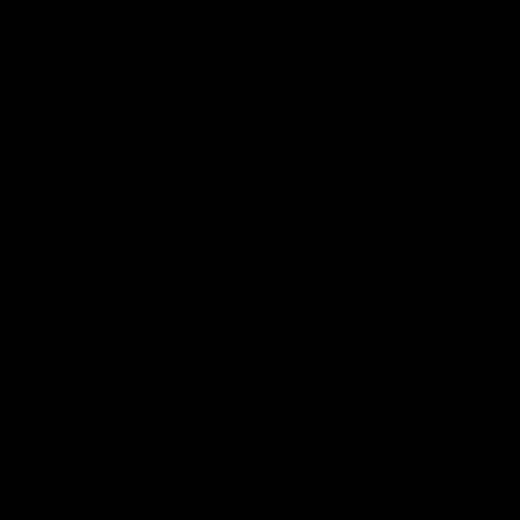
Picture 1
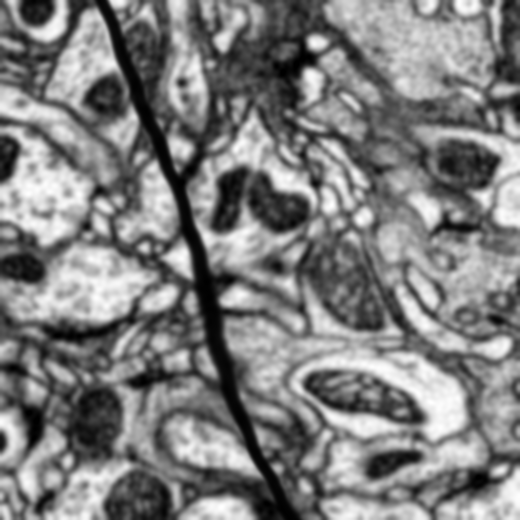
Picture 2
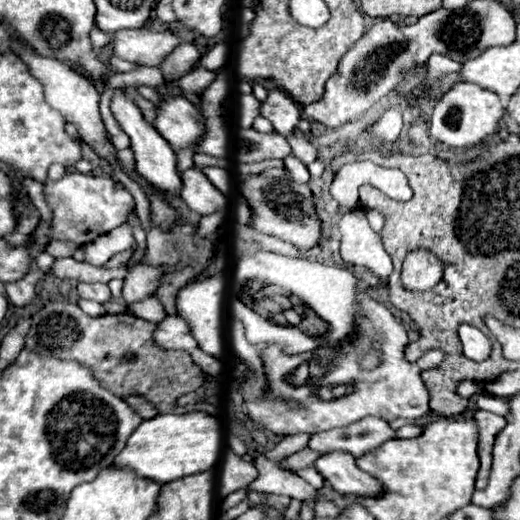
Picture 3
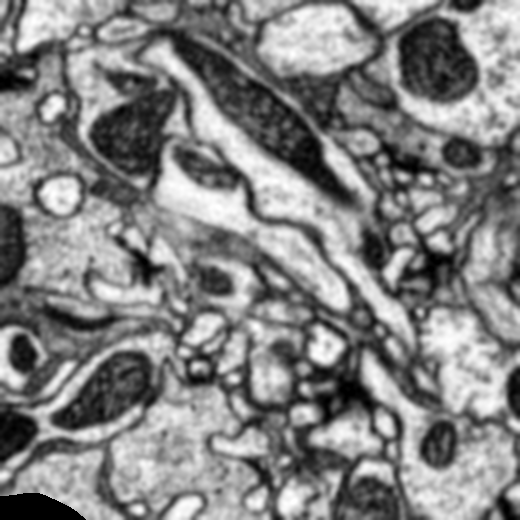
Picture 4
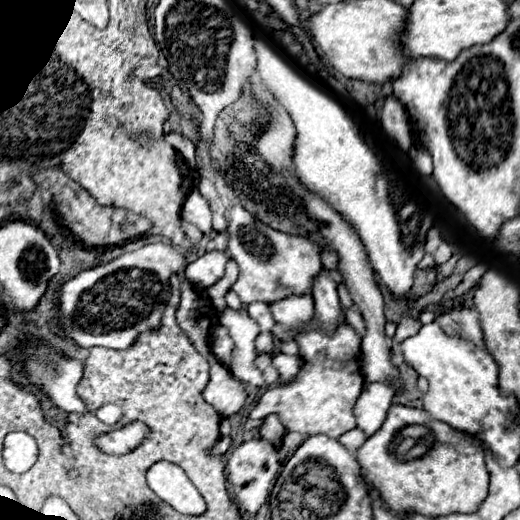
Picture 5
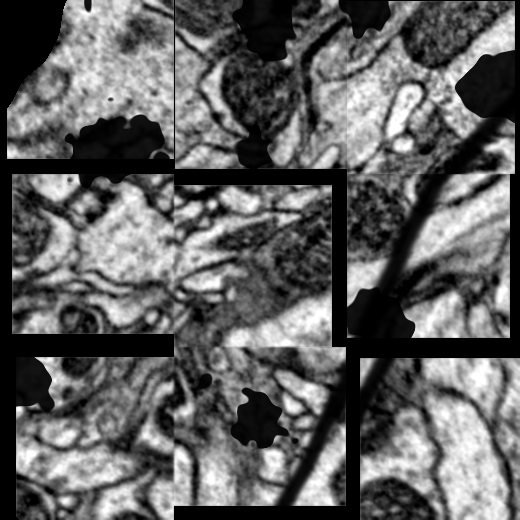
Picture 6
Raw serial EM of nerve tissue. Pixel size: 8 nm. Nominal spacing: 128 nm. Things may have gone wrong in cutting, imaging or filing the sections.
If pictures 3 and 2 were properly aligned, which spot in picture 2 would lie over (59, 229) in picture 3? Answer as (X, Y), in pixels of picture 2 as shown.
(96, 303)

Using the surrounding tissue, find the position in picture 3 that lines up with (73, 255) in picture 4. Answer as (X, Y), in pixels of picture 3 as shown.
(412, 205)

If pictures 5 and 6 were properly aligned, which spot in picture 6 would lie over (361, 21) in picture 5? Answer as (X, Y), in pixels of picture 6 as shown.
(475, 393)

